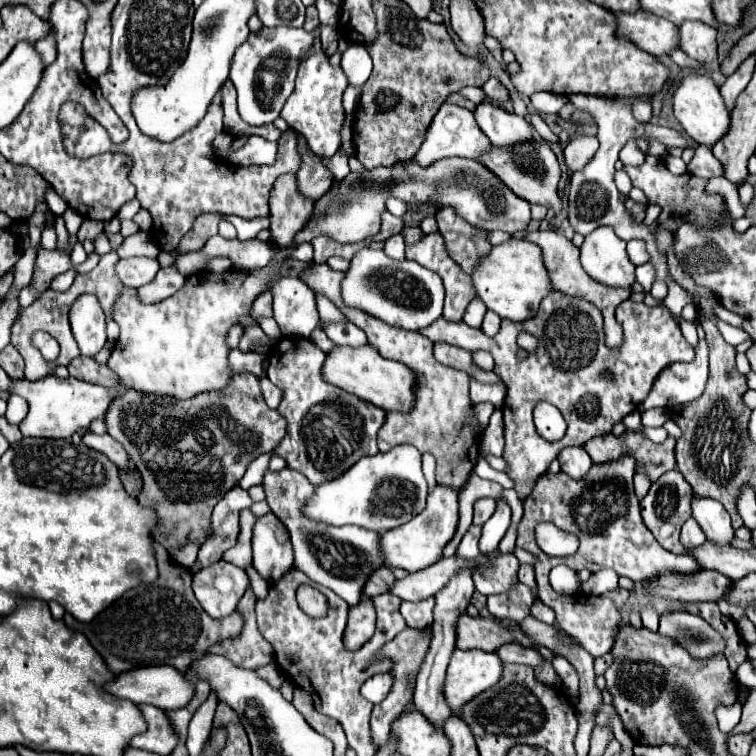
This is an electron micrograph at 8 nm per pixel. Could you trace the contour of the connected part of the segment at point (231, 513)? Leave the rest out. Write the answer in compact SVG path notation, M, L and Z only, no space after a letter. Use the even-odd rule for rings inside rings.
M234 487L230 489L214 507L212 519L210 519L210 535L202 543L202 549L198 553L198 561L202 567L208 567L222 559L222 553L230 549L238 539L238 517L240 509L250 509L252 499L248 491Z

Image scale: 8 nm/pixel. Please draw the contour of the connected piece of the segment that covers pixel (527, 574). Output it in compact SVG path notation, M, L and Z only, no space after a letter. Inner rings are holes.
M520 565L520 569L518 569L518 579L520 579L522 583L528 583L528 585L532 585L532 589L534 589L534 593L536 593L536 581L534 581L534 569L532 569L530 565Z

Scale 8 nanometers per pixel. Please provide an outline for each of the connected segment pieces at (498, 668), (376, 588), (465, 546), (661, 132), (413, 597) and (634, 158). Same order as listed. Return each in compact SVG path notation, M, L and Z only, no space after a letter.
M454 649L446 681L444 681L444 699L454 711L458 705L470 701L490 685L494 685L502 675L502 661L496 653L486 653L480 649Z
M378 567L376 573L372 573L372 575L368 577L368 581L366 581L364 589L362 589L362 595L364 595L364 597L380 595L380 593L388 591L394 581L396 581L396 579L394 579L394 575L392 575L392 571L390 571L388 567Z
M470 525L470 529L466 531L466 535L462 537L460 545L458 545L458 551L456 555L462 557L462 559L478 559L482 553L480 553L480 547L478 547L478 541L480 541L480 533L482 533L482 527L480 525Z
M646 123L644 125L646 127L646 131L648 131L648 135L652 135L654 139L658 139L658 141L662 141L666 147L682 147L682 149L686 149L688 147L688 139L680 133L680 131L676 131L676 129L670 129L670 127L660 127L660 125L650 125L650 123Z
M482 555L478 561L470 563L470 561L462 561L458 557L448 557L448 559L440 559L438 563L420 569L416 573L408 573L408 577L396 581L390 589L392 595L400 597L402 601L424 601L426 597L434 597L444 585L446 581L458 571L462 569L462 565L470 565L470 567L478 567L482 563L486 563L488 557Z
M630 139L630 141L626 143L626 147L620 151L620 161L622 161L626 167L628 167L628 165L632 165L632 167L640 165L640 149L636 147L634 139Z

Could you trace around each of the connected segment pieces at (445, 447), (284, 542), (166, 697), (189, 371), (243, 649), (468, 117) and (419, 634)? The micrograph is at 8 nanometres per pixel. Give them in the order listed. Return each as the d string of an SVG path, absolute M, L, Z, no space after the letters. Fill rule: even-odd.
M326 263L322 265L310 265L304 273L304 283L308 283L310 289L324 293L342 313L344 317L360 327L368 343L374 345L382 357L394 359L414 369L418 375L418 381L414 385L414 407L406 413L402 411L388 411L384 425L378 431L378 449L382 453L390 451L396 445L414 445L420 453L432 453L436 459L436 481L442 487L450 487L456 493L460 493L478 461L478 447L480 447L480 423L474 417L474 407L470 401L470 391L468 391L468 381L470 377L464 371L458 371L454 367L442 365L434 359L434 343L414 331L406 331L402 327L392 327L360 309L348 307L342 301L342 271L330 269Z
M274 513L258 517L254 525L254 569L268 581L276 583L294 567L294 551L288 529Z
M162 665L162 667L142 667L142 669L132 669L128 673L116 675L112 681L104 683L104 689L120 699L128 699L136 705L140 703L148 703L154 705L158 709L180 709L182 705L186 705L186 701L190 701L190 697L194 695L194 687L190 685L190 681L184 679L184 675L176 669L170 669L170 665Z
M292 245L278 247L278 257L274 257L274 265L268 265L266 269L262 269L262 273L234 273L234 269L226 273L208 273L208 271L196 273L186 279L184 287L178 293L154 305L142 305L136 299L136 289L126 287L120 301L116 301L114 305L112 319L120 327L120 339L108 359L108 365L112 367L112 371L120 377L120 387L138 389L138 391L156 393L156 395L170 395L178 399L190 399L196 393L202 393L208 389L224 389L232 377L226 363L226 357L230 351L224 341L226 333L238 321L238 317L250 313L252 301L274 279L280 263L286 261L286 253L290 249Z
M248 589L244 593L242 601L238 603L238 609L242 609L242 613L246 613L246 629L242 629L240 637L236 637L234 641L222 641L222 643L214 645L214 649L208 649L208 653L226 655L236 665L242 665L246 669L258 669L258 667L274 661L270 643L258 633L258 627L254 621L254 603L256 603L256 597L254 597L252 589Z
M444 103L440 107L440 111L436 113L436 117L432 119L426 137L418 149L418 153L410 159L420 167L430 167L432 163L444 159L444 157L468 157L468 159L478 159L486 149L490 147L488 137L482 133L482 129L478 129L474 115L458 105L450 105Z
M432 627L428 629L404 629L402 633L398 633L388 645L384 645L382 653L386 653L392 661L392 677L394 677L394 685L390 689L390 693L386 695L386 699L378 705L374 705L372 709L372 717L370 717L370 731L372 731L372 741L378 747L388 745L390 739L390 721L394 721L394 717L398 717L410 703L412 703L412 695L414 695L414 687L416 687L416 675L418 669L424 663L424 657L430 649L430 641L432 641Z

